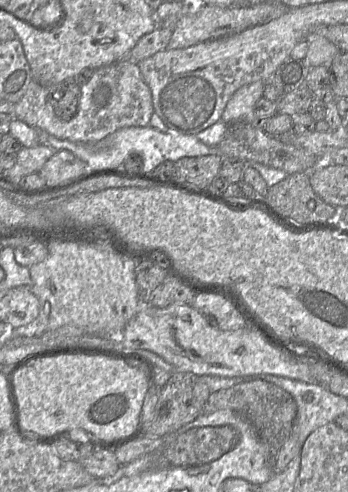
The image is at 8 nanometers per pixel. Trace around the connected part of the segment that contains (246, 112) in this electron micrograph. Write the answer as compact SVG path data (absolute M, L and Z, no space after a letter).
M256 81L240 87L227 102L221 121L227 125L234 122L255 123L255 105L263 96L265 82Z

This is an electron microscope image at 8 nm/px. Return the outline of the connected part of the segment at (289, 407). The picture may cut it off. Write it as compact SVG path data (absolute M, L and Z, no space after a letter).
M262 379L247 380L230 388L211 392L202 413L210 414L218 410L231 410L242 416L251 424L266 448L276 452L293 435L294 421L298 413L297 403L291 394Z

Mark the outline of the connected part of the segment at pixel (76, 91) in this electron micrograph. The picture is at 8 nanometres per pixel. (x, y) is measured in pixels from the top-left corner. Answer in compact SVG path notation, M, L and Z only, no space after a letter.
M78 75L56 85L44 86L47 88L48 105L56 116L69 120L76 114L81 86L86 81L84 75Z

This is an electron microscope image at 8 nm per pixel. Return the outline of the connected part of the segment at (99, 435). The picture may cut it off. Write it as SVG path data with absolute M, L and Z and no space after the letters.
M58 355L35 359L14 374L13 383L19 404L20 424L25 430L47 442L53 442L59 434L80 428L100 444L121 443L133 435L147 388L143 372L130 367L123 360L88 355Z

